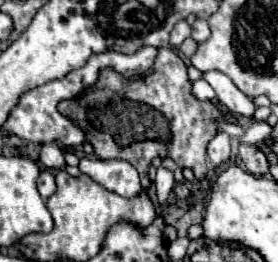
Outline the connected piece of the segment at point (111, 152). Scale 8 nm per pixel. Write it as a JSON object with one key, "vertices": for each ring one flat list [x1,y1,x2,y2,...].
{"vertices":[[160,48,156,62,152,66,152,70,140,78,134,80,126,80,124,84,124,96,136,102,144,102,156,110,160,110,170,126,170,140,162,142,162,140,134,140,130,146,120,146,112,134,106,132,96,132,96,128,90,124,90,120,86,118,86,110,76,110,78,106,72,102,60,102,58,110,72,118,84,132,86,132,86,140,94,146,94,154,102,160,112,160,112,158,120,158,130,162,138,174,140,174,140,182,142,188,146,190,150,180,146,178,148,166,150,162,160,156,160,158,172,158,180,168,192,168,196,180,202,180,208,172,208,154,206,154,206,146,208,142,216,136,216,120,224,118,228,122,234,122,234,118,226,118,218,112,218,108,212,102,202,102,198,98,192,96,190,92,192,82,188,80,186,74,186,64,182,62,182,58,172,50,172,48]]}

